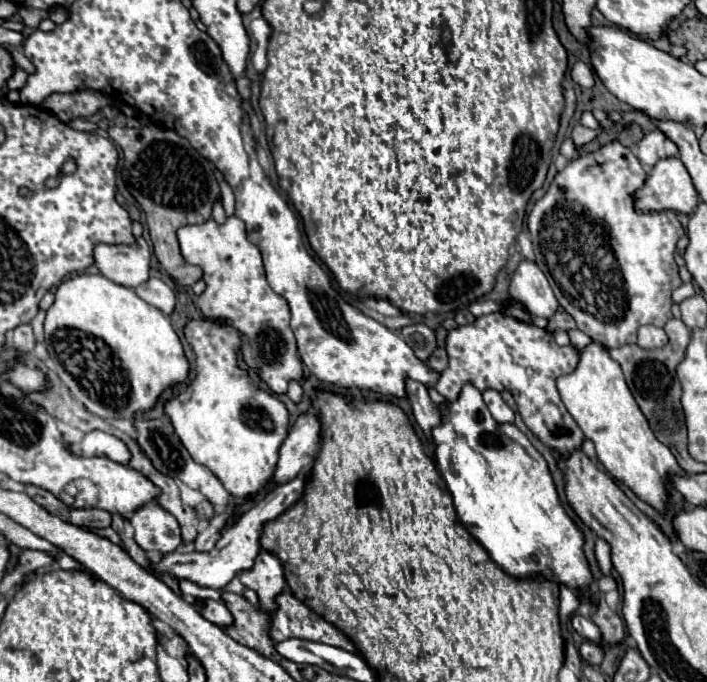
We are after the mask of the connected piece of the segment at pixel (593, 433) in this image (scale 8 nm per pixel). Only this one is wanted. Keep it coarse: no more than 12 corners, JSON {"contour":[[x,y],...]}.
{"contour":[[603,345],[557,379],[605,469],[665,511],[687,475],[657,441]]}

